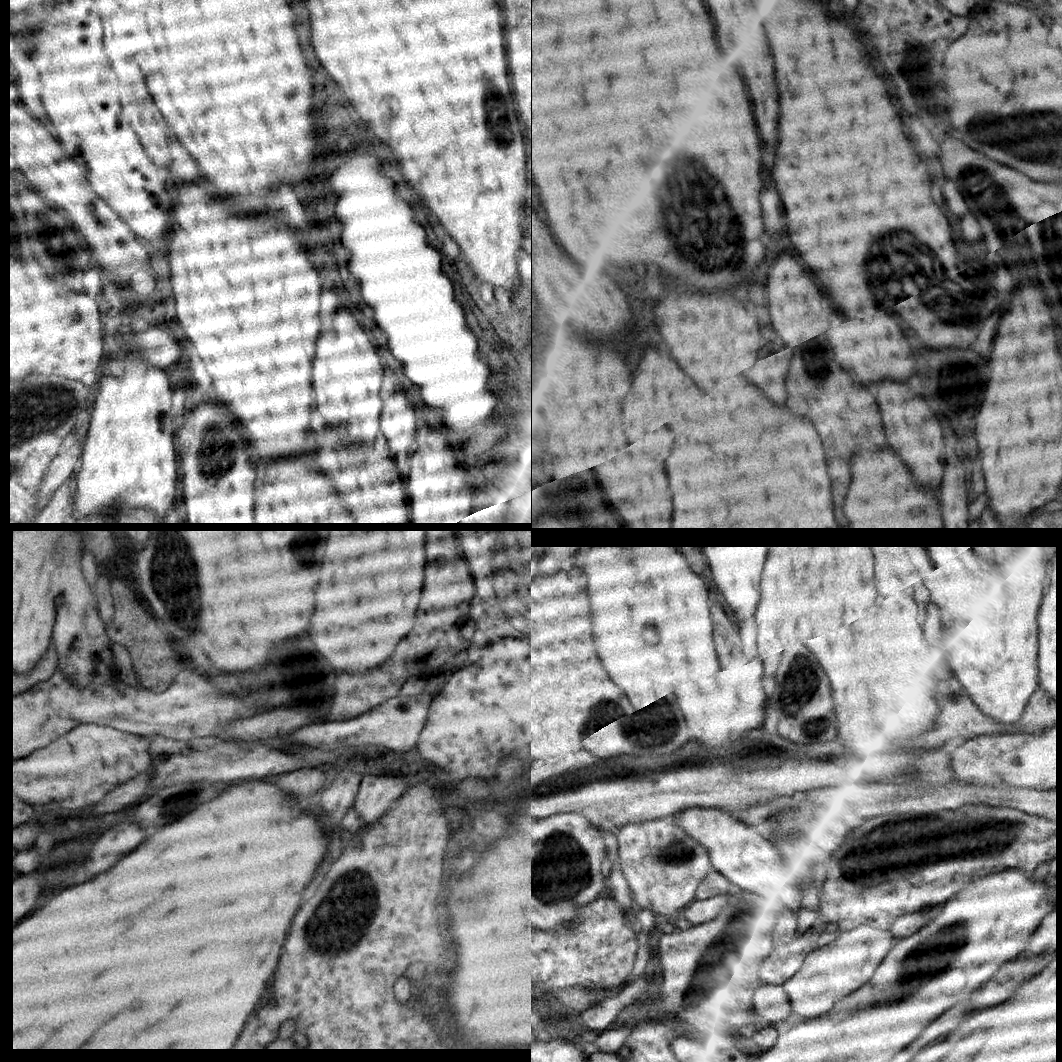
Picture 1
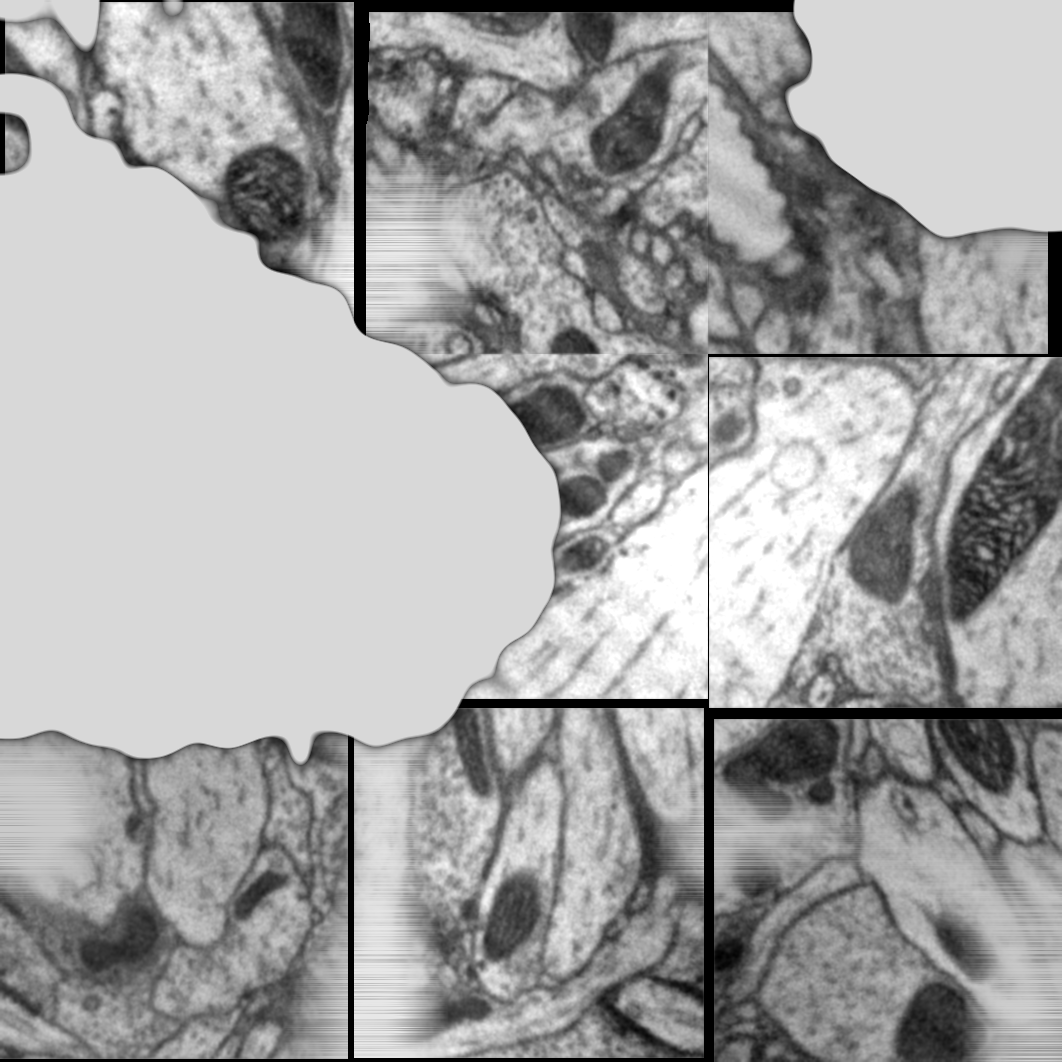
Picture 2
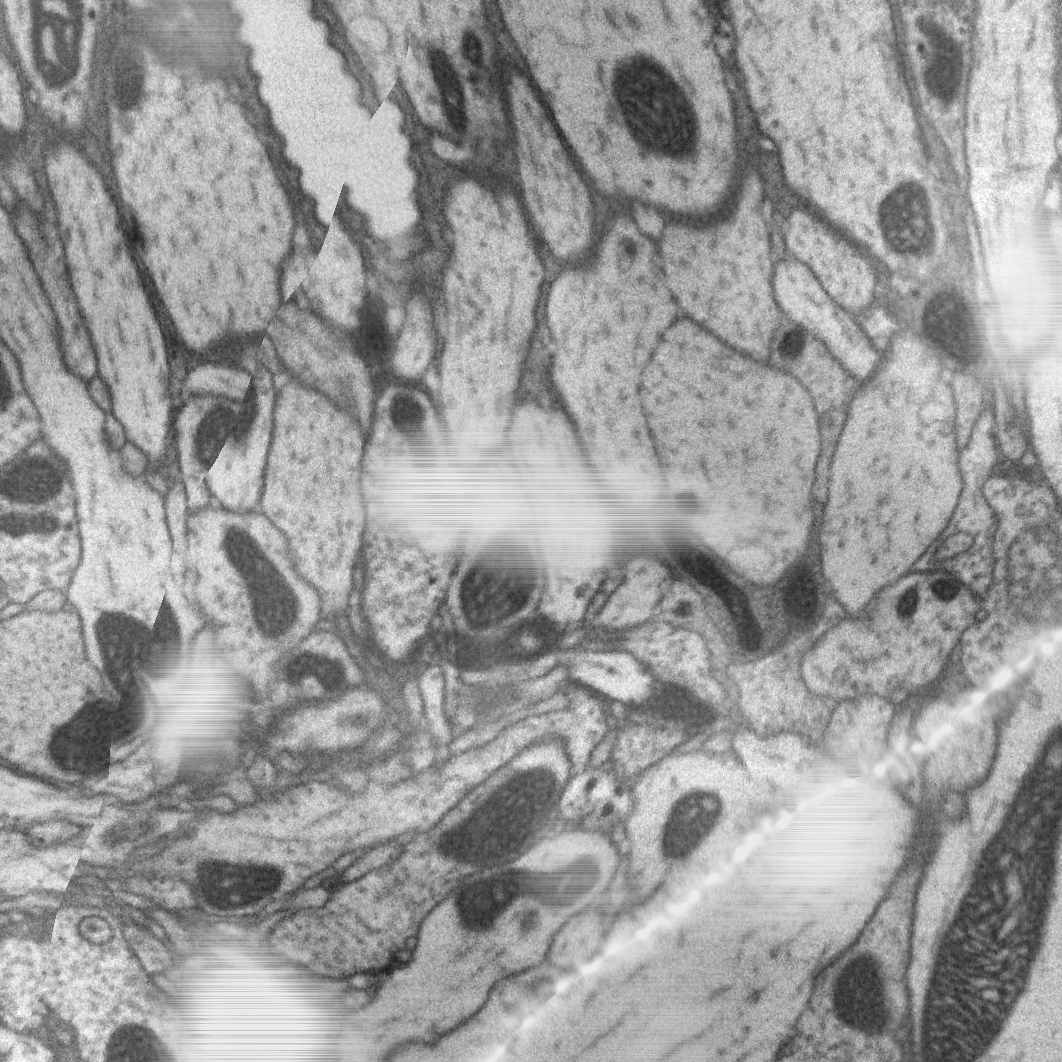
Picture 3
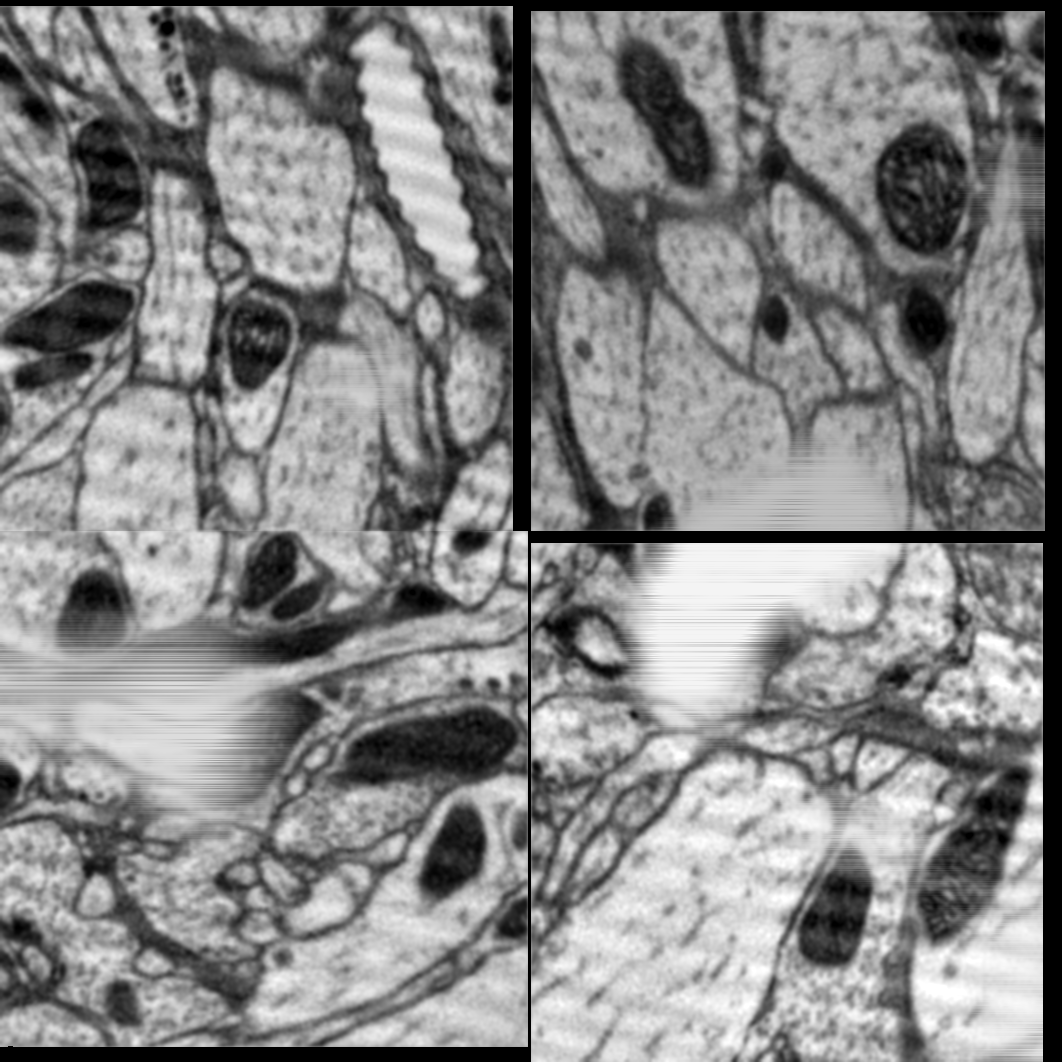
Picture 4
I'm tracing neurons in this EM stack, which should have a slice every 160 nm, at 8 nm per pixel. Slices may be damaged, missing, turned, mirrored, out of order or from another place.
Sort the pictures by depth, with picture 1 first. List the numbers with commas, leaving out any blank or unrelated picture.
1, 4, 2, 3

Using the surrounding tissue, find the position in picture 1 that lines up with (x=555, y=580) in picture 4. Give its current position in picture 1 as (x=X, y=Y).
(x=69, y=610)

